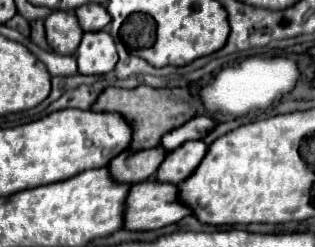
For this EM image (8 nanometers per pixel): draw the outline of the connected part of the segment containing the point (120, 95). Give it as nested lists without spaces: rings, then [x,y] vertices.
[[[138,86],[132,90],[124,90],[124,88],[106,88],[98,100],[92,104],[90,110],[94,112],[116,112],[120,114],[130,126],[132,126],[132,142],[128,146],[128,150],[148,150],[158,146],[160,138],[168,132],[174,130],[176,126],[182,126],[184,122],[192,120],[196,116],[200,108],[198,98],[190,96],[188,90],[184,88],[150,88],[150,86]]]

